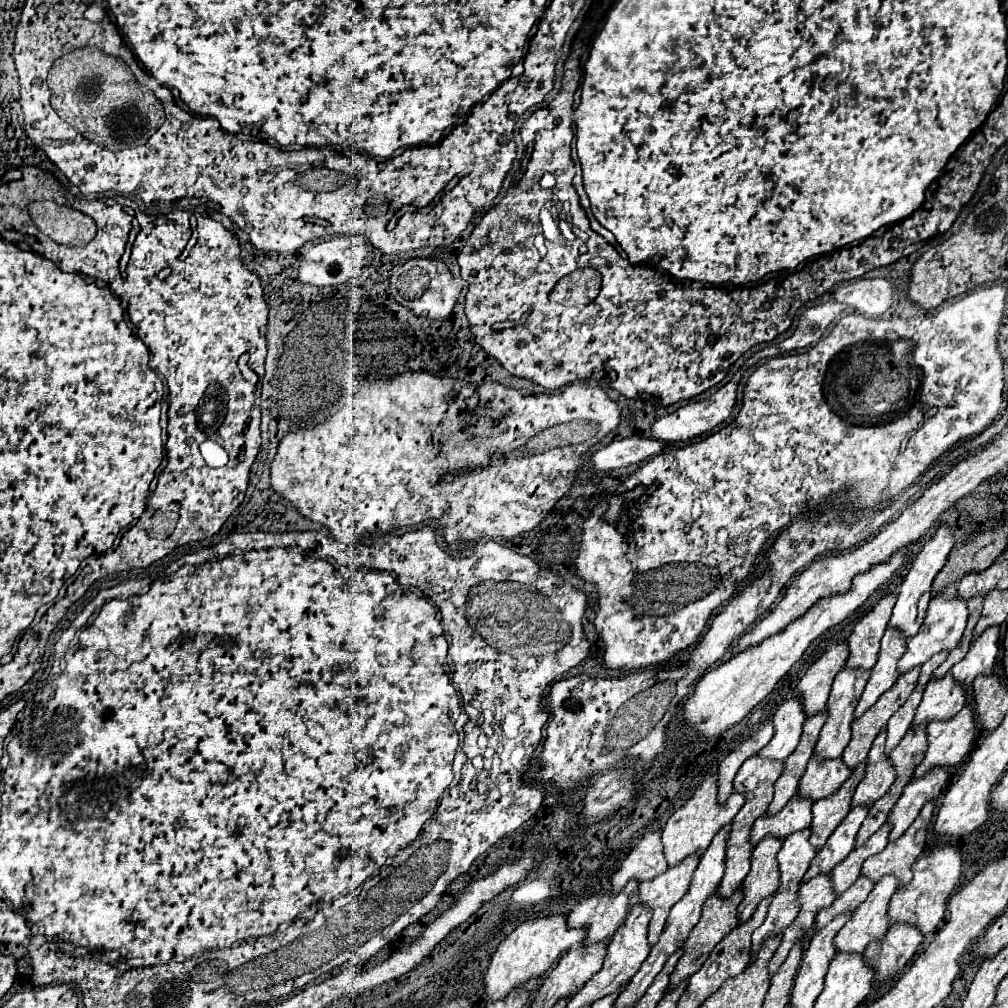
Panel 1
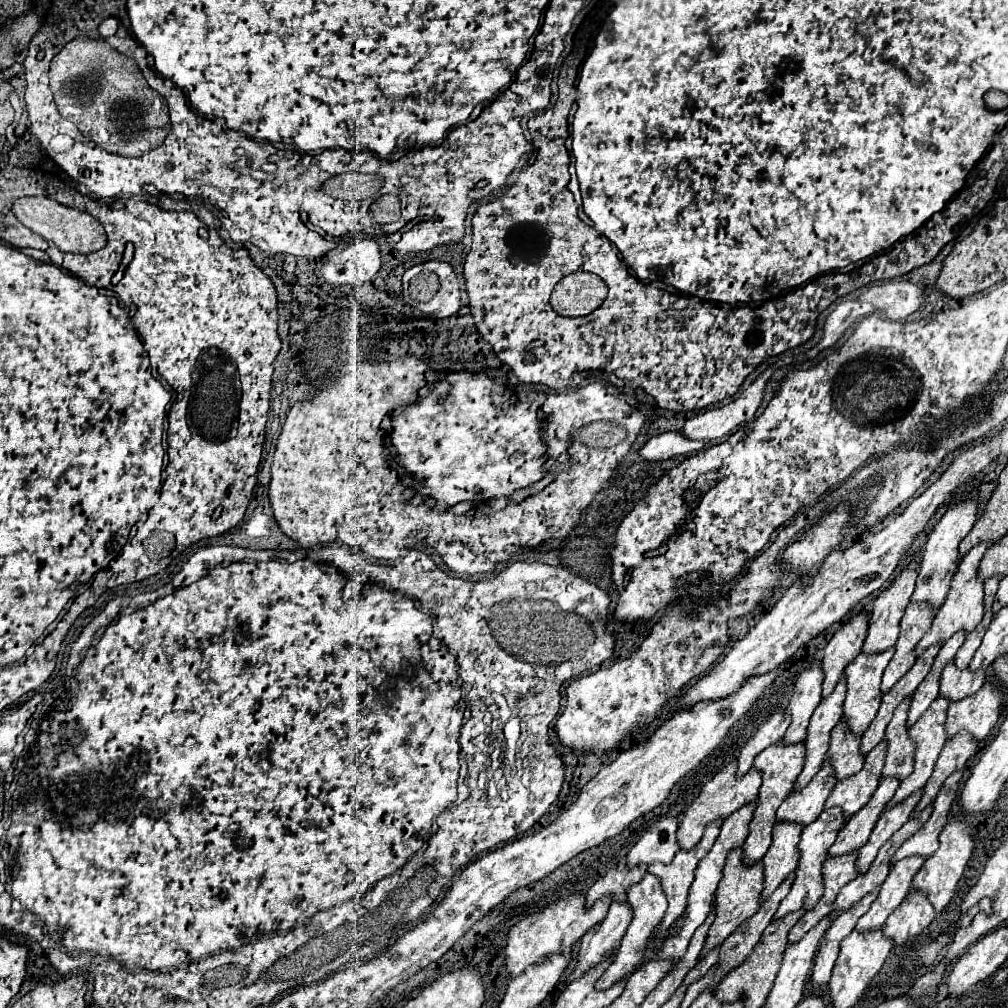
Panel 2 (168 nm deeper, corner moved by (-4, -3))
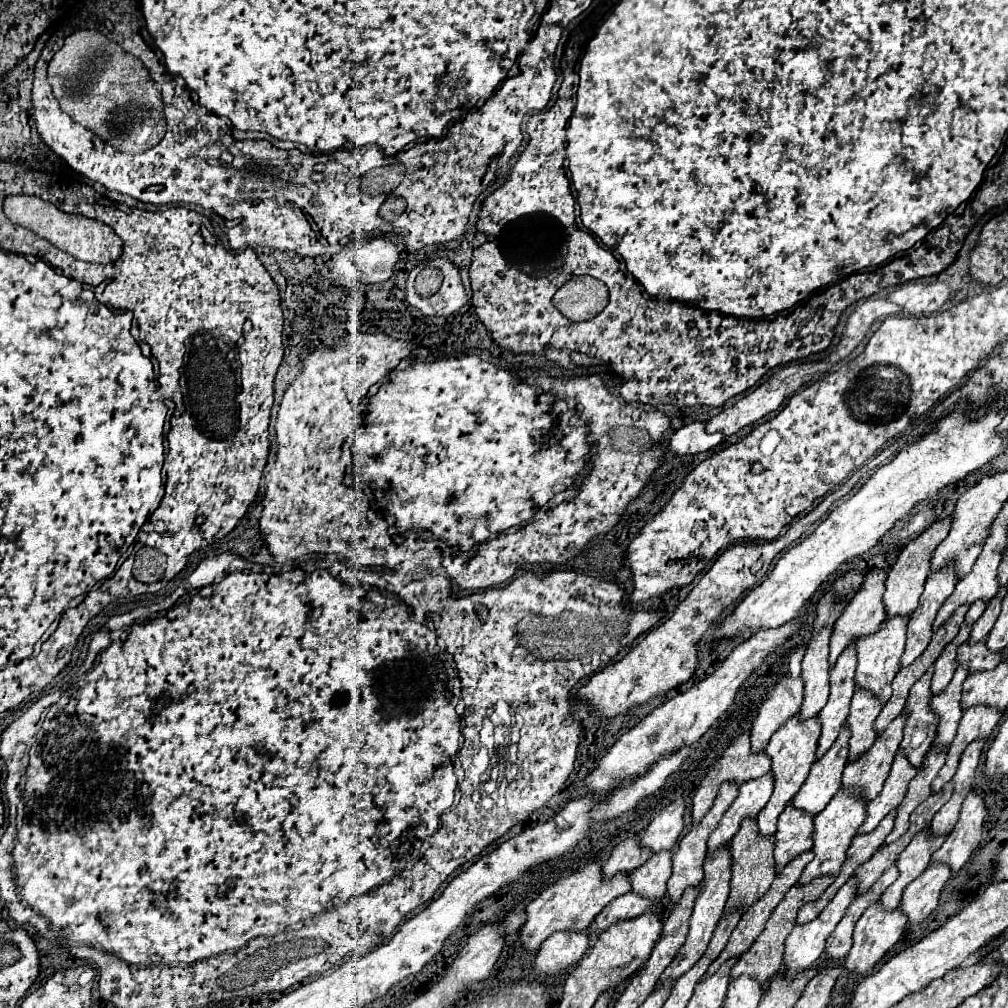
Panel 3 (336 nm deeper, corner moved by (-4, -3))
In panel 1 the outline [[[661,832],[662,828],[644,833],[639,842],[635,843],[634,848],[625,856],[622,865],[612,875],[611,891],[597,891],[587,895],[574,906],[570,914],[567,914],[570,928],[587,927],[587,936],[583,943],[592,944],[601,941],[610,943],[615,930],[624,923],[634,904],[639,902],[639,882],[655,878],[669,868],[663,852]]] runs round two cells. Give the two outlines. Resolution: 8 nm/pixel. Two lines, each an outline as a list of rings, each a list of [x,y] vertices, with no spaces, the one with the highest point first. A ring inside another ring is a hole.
[[[661,829],[644,833],[634,848],[625,856],[624,862],[612,875],[611,891],[622,891],[628,880],[637,879],[638,883],[655,878],[669,868],[663,852]]]
[[[637,879],[628,880],[622,891],[597,891],[587,895],[567,914],[570,928],[587,927],[583,943],[610,943],[615,930],[624,923],[626,915],[639,902]]]

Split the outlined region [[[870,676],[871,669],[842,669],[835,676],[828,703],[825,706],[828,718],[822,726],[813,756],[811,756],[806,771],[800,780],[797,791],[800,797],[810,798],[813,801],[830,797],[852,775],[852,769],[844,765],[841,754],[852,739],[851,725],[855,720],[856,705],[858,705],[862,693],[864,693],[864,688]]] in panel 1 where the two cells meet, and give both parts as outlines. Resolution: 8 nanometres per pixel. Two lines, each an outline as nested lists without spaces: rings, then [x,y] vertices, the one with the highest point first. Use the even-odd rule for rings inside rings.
[[[842,669],[835,676],[828,703],[825,706],[828,718],[822,726],[813,755],[829,759],[841,757],[844,749],[850,743],[850,739],[852,739],[851,725],[855,720],[856,705],[858,705],[862,693],[864,693],[864,688],[870,676],[871,669]]]
[[[813,755],[800,780],[797,794],[813,801],[830,797],[851,775],[852,769],[844,765],[842,757],[829,759]]]

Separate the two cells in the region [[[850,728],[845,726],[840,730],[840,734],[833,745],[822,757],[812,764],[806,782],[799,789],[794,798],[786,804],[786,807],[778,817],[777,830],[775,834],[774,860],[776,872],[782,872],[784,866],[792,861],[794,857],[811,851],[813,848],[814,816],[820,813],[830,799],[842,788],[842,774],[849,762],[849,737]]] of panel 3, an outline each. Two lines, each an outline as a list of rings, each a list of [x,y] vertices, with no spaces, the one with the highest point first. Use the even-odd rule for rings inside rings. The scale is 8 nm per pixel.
[[[845,726],[826,754],[812,764],[806,782],[792,799],[794,807],[815,816],[842,788],[842,774],[849,762],[850,736],[850,728]]]
[[[792,800],[778,817],[775,834],[774,860],[776,872],[782,872],[784,866],[794,857],[811,851],[813,848],[814,815],[794,807]]]

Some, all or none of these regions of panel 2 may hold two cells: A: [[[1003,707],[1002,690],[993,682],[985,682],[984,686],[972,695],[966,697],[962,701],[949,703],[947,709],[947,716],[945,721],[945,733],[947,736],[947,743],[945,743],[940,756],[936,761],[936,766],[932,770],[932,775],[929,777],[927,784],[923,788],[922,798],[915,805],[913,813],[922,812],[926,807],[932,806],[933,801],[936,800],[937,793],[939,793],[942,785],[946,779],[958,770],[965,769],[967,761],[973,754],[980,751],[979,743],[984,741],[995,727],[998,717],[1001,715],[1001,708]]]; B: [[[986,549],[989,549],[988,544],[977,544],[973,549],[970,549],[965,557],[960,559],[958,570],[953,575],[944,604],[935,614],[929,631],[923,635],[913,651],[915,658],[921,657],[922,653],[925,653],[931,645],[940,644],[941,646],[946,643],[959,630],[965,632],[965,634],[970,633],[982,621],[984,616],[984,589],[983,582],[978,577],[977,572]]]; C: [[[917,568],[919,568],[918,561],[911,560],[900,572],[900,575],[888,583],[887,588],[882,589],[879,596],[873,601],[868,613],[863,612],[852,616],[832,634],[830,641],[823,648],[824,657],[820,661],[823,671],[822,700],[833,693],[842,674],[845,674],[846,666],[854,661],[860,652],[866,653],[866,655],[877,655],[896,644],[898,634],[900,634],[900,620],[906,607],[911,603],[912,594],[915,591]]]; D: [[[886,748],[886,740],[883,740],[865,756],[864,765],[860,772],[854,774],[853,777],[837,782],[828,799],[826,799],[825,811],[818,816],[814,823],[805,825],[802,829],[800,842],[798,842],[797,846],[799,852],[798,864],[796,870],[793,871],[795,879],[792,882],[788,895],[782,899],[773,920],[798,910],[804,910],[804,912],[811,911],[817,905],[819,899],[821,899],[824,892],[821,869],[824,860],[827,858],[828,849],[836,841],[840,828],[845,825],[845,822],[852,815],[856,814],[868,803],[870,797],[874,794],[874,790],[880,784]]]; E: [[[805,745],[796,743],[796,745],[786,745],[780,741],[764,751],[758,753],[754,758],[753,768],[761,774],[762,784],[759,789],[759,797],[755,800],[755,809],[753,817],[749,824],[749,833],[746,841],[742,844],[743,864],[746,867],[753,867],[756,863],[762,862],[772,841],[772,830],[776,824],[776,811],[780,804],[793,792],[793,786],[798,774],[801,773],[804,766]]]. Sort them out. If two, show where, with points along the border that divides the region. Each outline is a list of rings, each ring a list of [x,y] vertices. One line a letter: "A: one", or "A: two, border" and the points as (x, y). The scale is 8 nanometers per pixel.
A: two, border (947, 740), (964, 729), (978, 744)
B: one
C: two, border (868, 613), (866, 634), (861, 646), (862, 651)
D: two, border (825, 809), (836, 806), (843, 814), (845, 821)
E: one

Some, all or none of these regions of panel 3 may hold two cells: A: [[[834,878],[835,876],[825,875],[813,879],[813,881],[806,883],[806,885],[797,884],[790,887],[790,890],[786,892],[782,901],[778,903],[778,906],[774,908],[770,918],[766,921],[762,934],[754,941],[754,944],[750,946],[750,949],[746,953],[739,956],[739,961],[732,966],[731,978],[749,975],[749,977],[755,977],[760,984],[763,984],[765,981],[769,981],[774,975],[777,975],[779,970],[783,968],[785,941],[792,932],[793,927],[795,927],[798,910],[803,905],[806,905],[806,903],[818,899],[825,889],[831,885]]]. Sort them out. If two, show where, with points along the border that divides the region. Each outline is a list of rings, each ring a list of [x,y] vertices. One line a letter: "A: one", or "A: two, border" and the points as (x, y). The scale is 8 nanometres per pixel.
A: one

